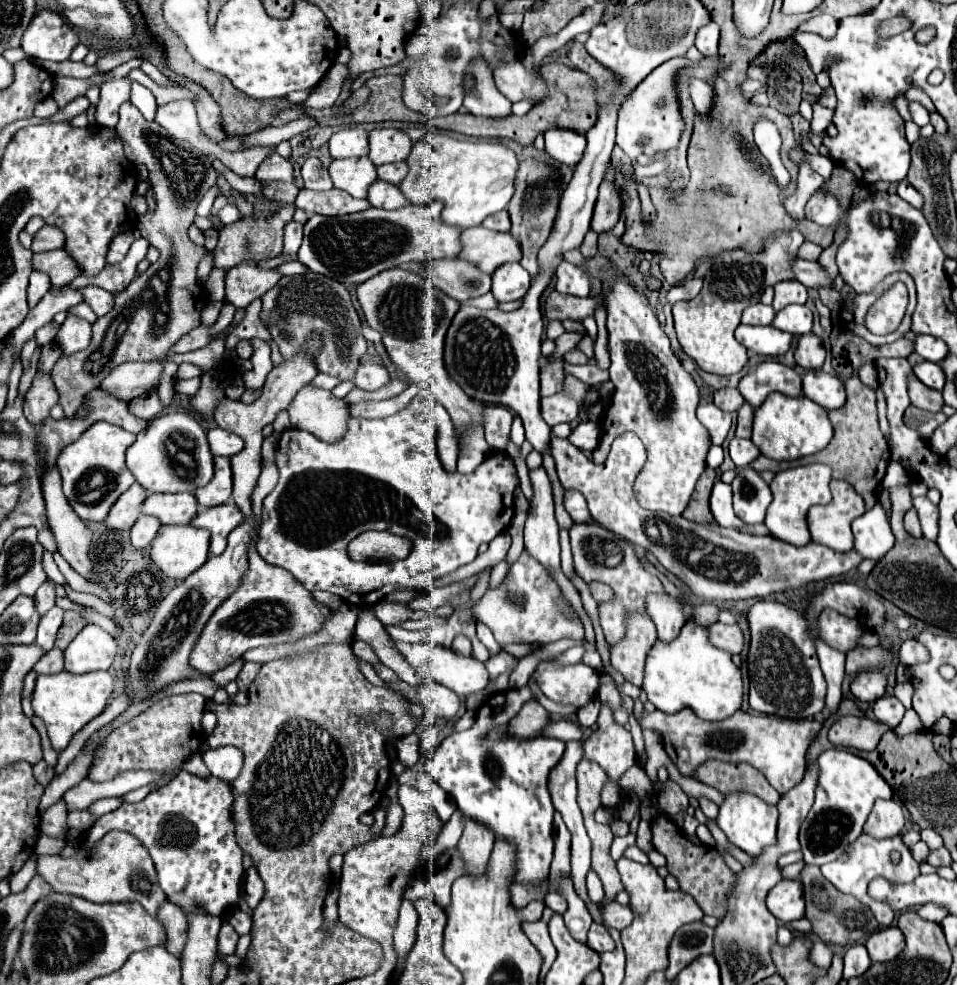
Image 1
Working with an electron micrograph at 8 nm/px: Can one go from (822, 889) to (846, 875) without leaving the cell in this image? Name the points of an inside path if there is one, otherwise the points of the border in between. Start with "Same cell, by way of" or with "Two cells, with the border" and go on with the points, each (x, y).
Two cells, with the border (820, 868), (823, 877), (830, 881), (837, 889), (840, 889), (843, 893), (858, 897), (859, 901), (868, 905), (881, 927)

